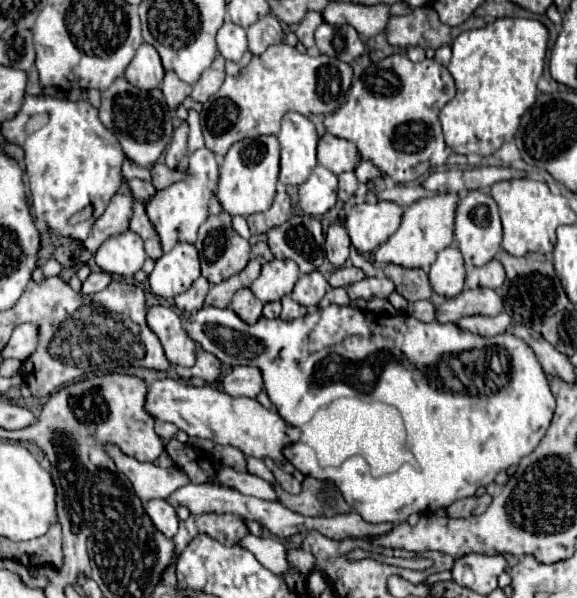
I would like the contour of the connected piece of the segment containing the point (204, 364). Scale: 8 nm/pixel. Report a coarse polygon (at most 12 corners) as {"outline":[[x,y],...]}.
{"outline":[[197,350],[191,368],[175,366],[181,378],[199,376],[215,382],[221,362],[205,350]]}

